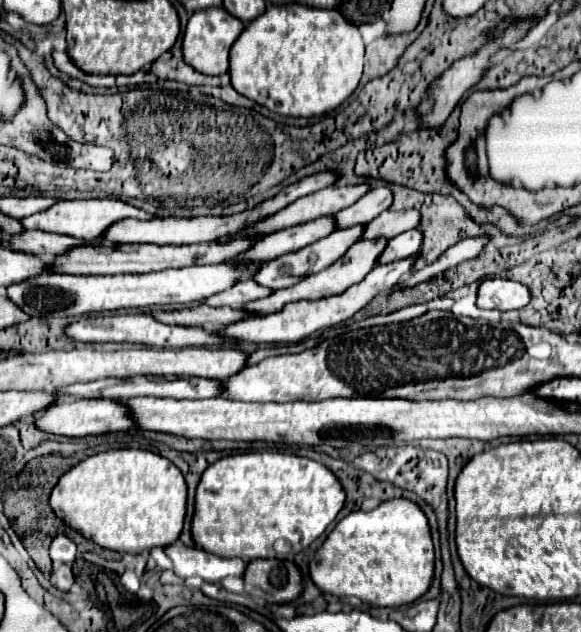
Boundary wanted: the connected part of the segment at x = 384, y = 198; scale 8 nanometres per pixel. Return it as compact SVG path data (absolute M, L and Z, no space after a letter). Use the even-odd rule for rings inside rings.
M375 188L367 192L363 198L359 198L353 206L341 210L335 218L339 222L339 228L349 228L355 224L369 224L373 218L377 218L381 212L389 210L393 202L393 192L389 188Z

